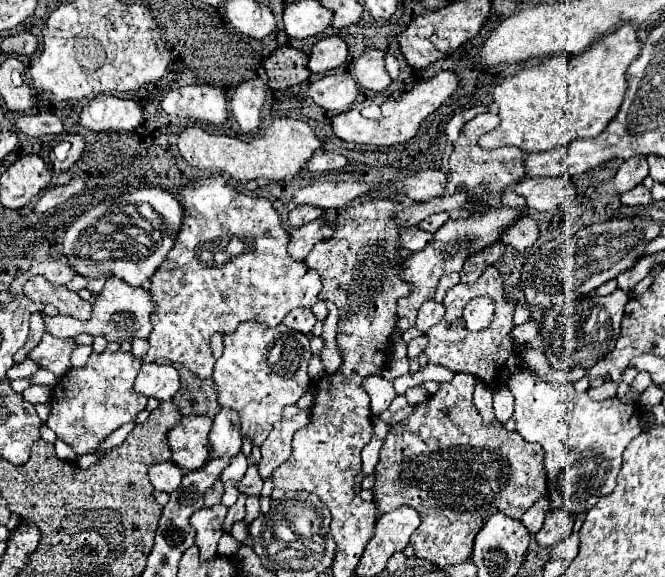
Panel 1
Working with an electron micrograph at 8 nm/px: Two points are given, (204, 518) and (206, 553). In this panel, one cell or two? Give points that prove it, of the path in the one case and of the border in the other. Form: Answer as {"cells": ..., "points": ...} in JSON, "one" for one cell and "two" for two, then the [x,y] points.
{"cells":"one","points":[[203,534]]}

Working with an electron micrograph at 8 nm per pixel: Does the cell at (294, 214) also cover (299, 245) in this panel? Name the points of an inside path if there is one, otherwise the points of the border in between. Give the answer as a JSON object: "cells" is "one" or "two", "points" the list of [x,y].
{"cells":"two","points":[[291,230],[303,227],[303,225],[308,225],[309,223],[312,223],[313,221],[316,221],[317,219],[321,218]]}

